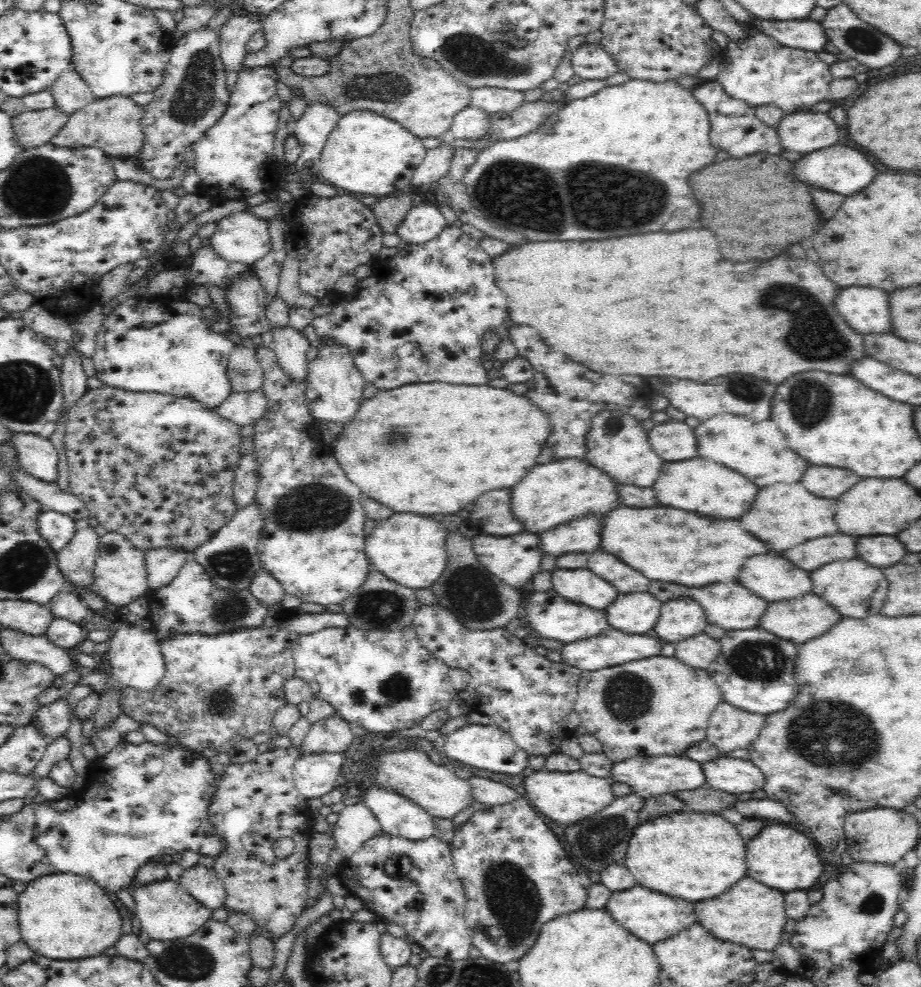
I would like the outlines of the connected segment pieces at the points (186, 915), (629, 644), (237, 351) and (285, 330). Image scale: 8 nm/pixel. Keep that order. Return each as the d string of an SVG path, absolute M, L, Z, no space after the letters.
M167 878L160 882L138 885L132 890L132 894L134 912L136 918L140 919L141 930L147 932L154 940L186 938L194 934L194 930L198 930L212 916L210 909L206 909L202 903L181 888L180 880L172 881Z
M608 626L600 636L564 643L560 652L562 663L574 666L582 671L595 671L610 666L618 666L622 662L658 656L660 648L662 648L662 641L658 638L650 638L644 634L624 634L624 632L612 630Z
M238 345L229 356L226 379L230 381L230 393L254 392L263 384L263 370L257 354Z
M290 324L286 326L271 326L271 349L276 353L278 364L293 381L306 380L309 360L306 352L309 350L308 339L302 331Z

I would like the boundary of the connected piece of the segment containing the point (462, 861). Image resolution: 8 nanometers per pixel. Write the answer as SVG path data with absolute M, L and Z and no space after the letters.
M519 796L514 802L503 804L500 806L490 807L484 812L474 812L474 814L468 819L468 821L457 827L456 834L451 842L451 855L453 856L454 872L456 877L462 883L462 888L466 897L466 910L465 921L471 932L471 941L478 950L480 950L483 958L489 959L492 962L504 964L512 960L518 961L522 958L522 954L526 954L526 950L536 942L538 934L540 934L540 928L542 924L552 920L554 916L560 914L566 914L570 912L576 912L585 908L586 896L588 894L588 888L593 884L588 878L586 872L574 869L566 850L564 850L563 843L560 842L558 834L548 830L544 820L538 818L538 814L534 812L534 808L528 804L523 797Z

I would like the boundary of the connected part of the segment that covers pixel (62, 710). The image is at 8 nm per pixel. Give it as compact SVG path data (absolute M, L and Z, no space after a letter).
M59 696L37 711L38 727L48 741L62 736L70 726L70 708L65 696Z

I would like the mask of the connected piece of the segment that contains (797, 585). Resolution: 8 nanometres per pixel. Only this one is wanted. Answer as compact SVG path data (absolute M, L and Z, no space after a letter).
M752 556L738 572L738 582L767 602L800 598L812 588L810 574L774 556Z

